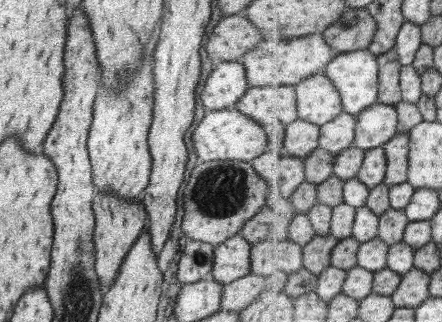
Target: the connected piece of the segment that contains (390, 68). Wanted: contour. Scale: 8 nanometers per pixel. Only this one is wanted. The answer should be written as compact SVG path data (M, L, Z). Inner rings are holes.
M397 49L387 54L379 54L381 63L381 101L388 104L399 104L405 101L403 90L403 69L405 65Z

